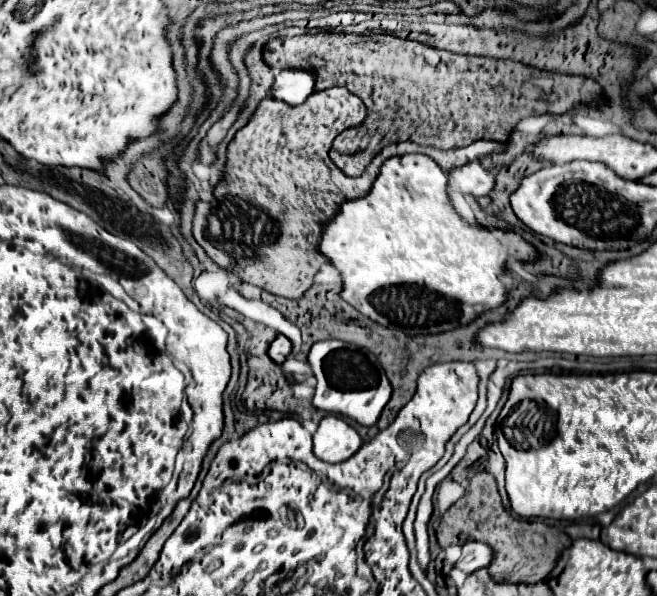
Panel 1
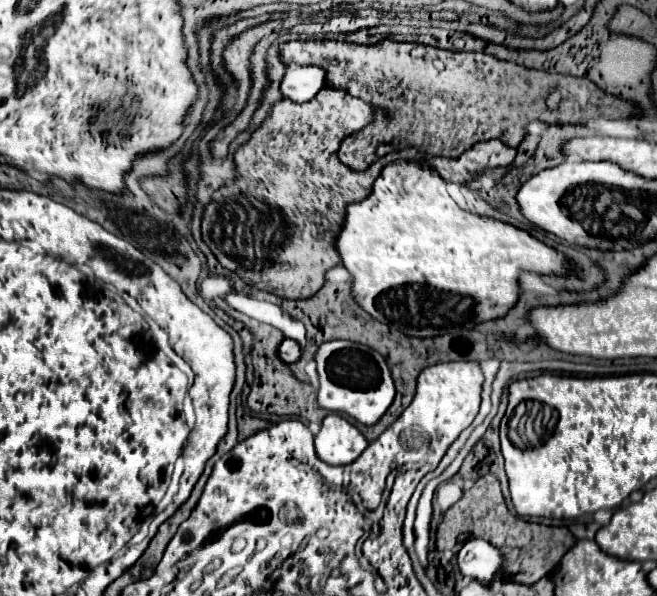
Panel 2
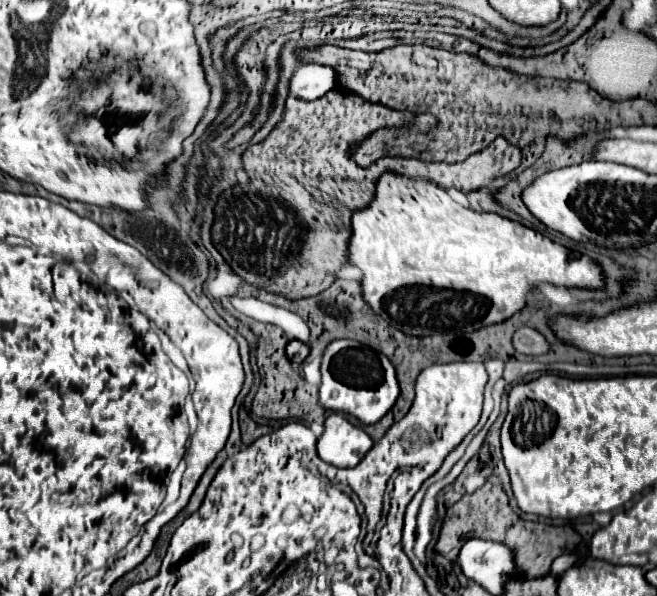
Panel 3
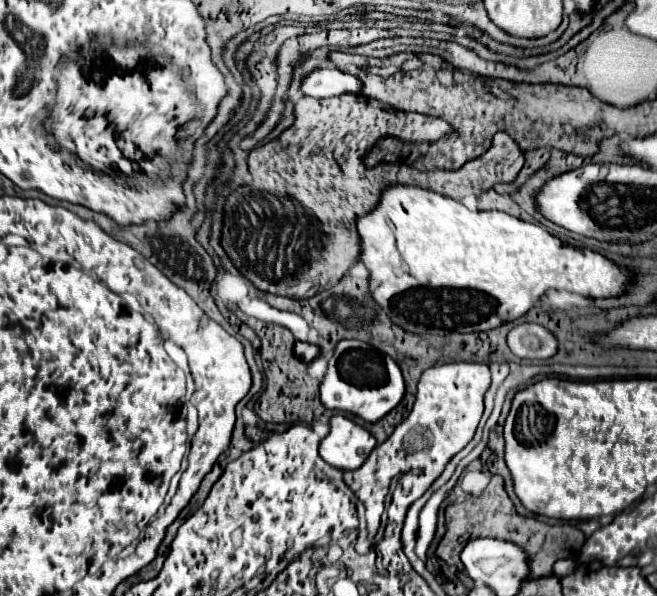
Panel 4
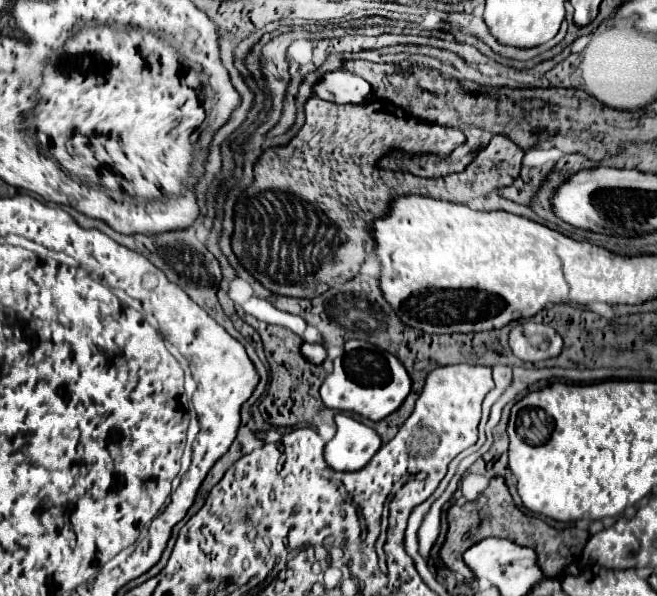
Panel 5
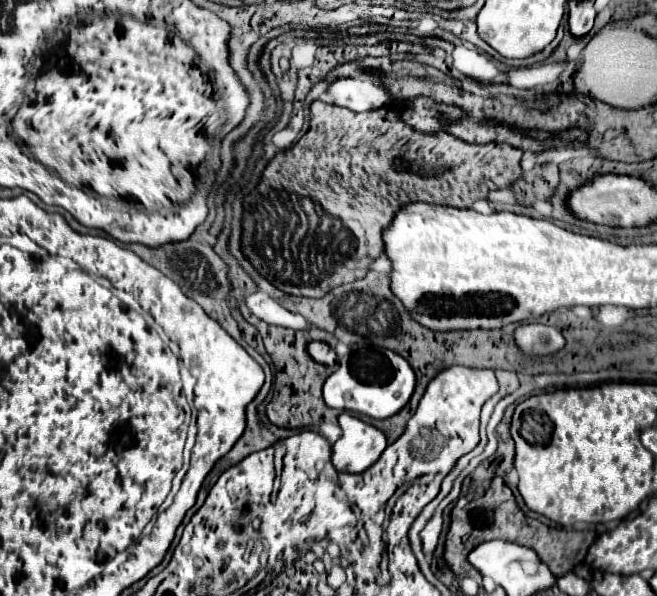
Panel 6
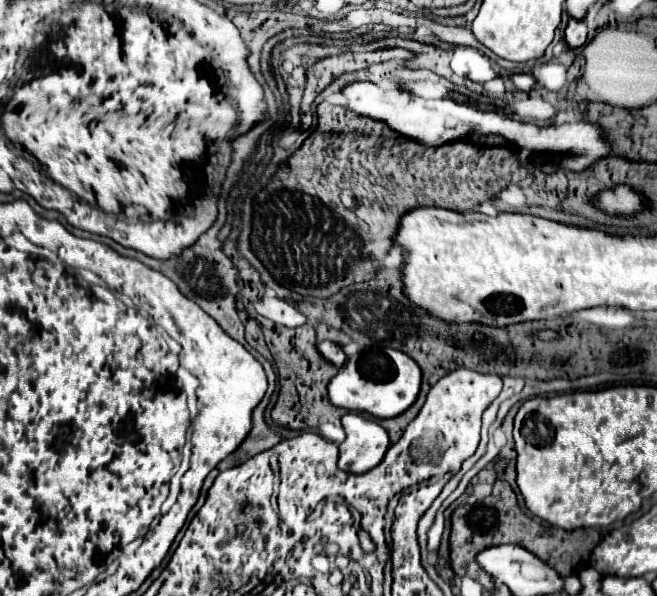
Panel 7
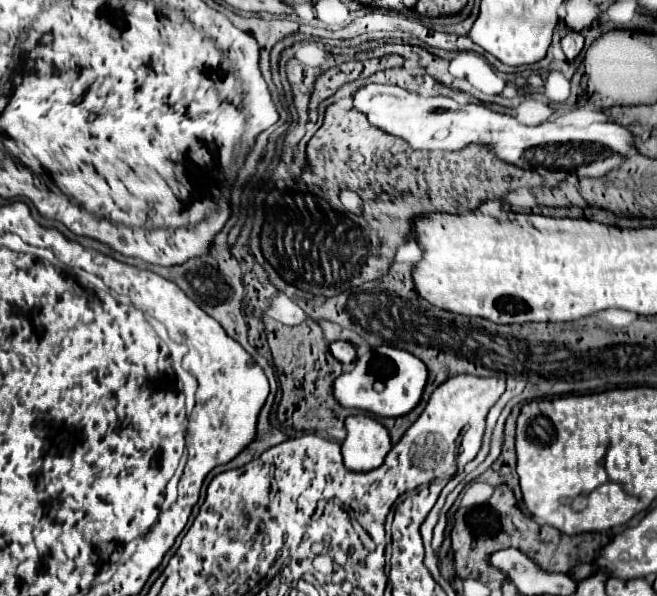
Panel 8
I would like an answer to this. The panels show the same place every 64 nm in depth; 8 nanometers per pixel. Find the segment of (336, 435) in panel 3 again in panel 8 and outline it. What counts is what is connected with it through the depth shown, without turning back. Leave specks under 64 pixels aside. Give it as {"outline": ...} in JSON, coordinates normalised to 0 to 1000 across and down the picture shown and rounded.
{"outline":[[[545,695],[527,701],[530,732],[521,742],[521,765],[530,789],[560,792],[575,785],[594,758],[591,721],[566,698]]]}

